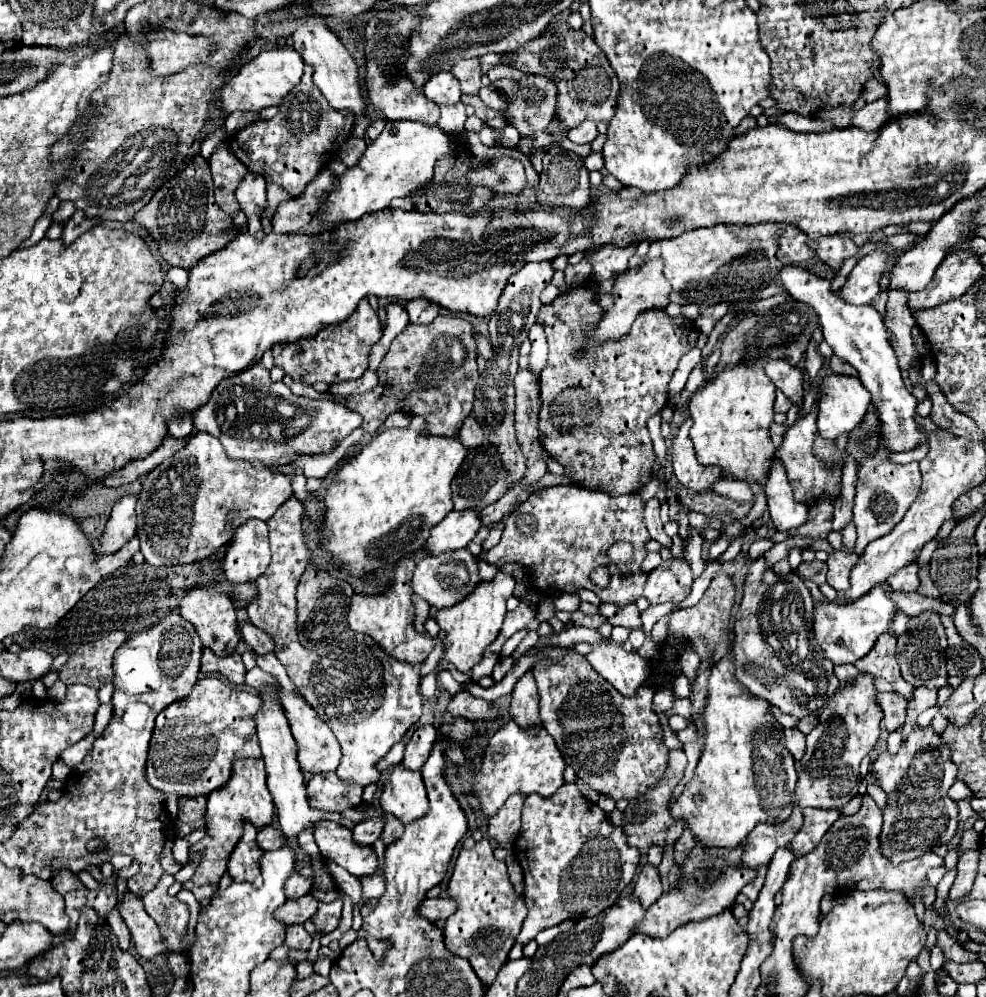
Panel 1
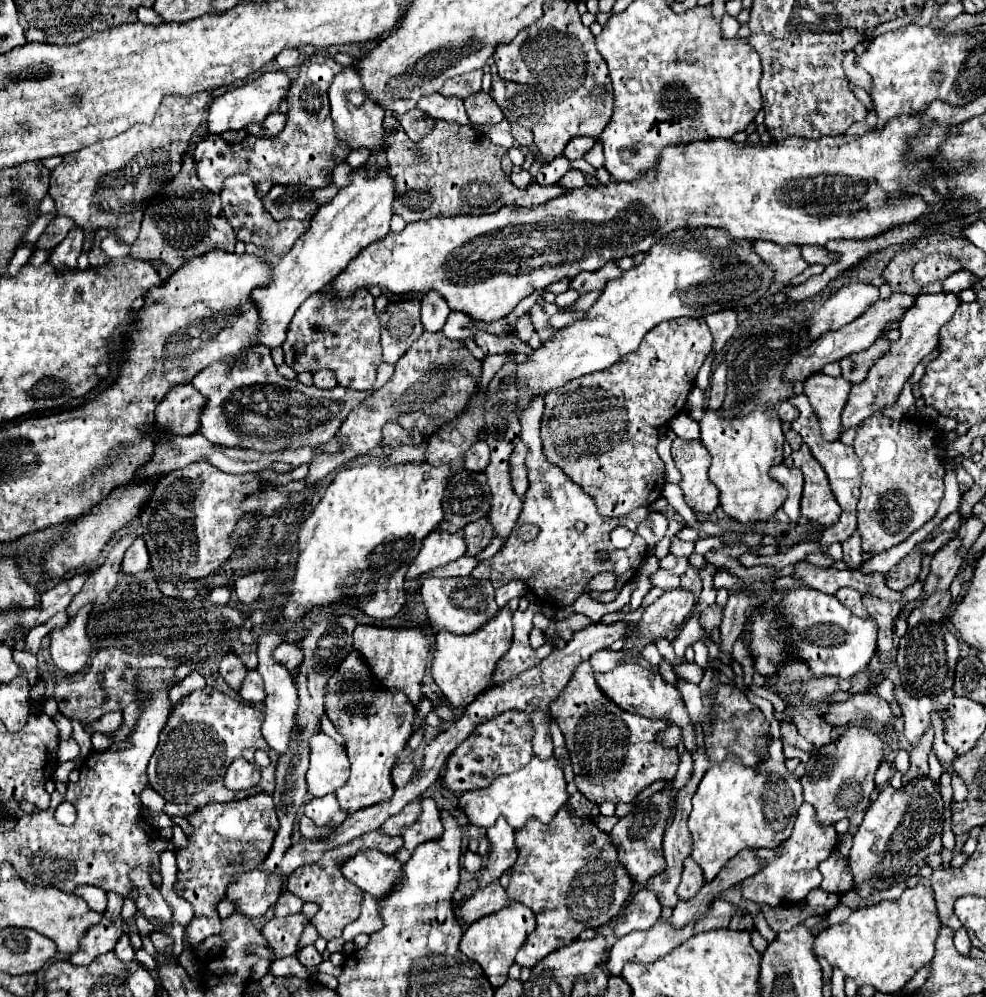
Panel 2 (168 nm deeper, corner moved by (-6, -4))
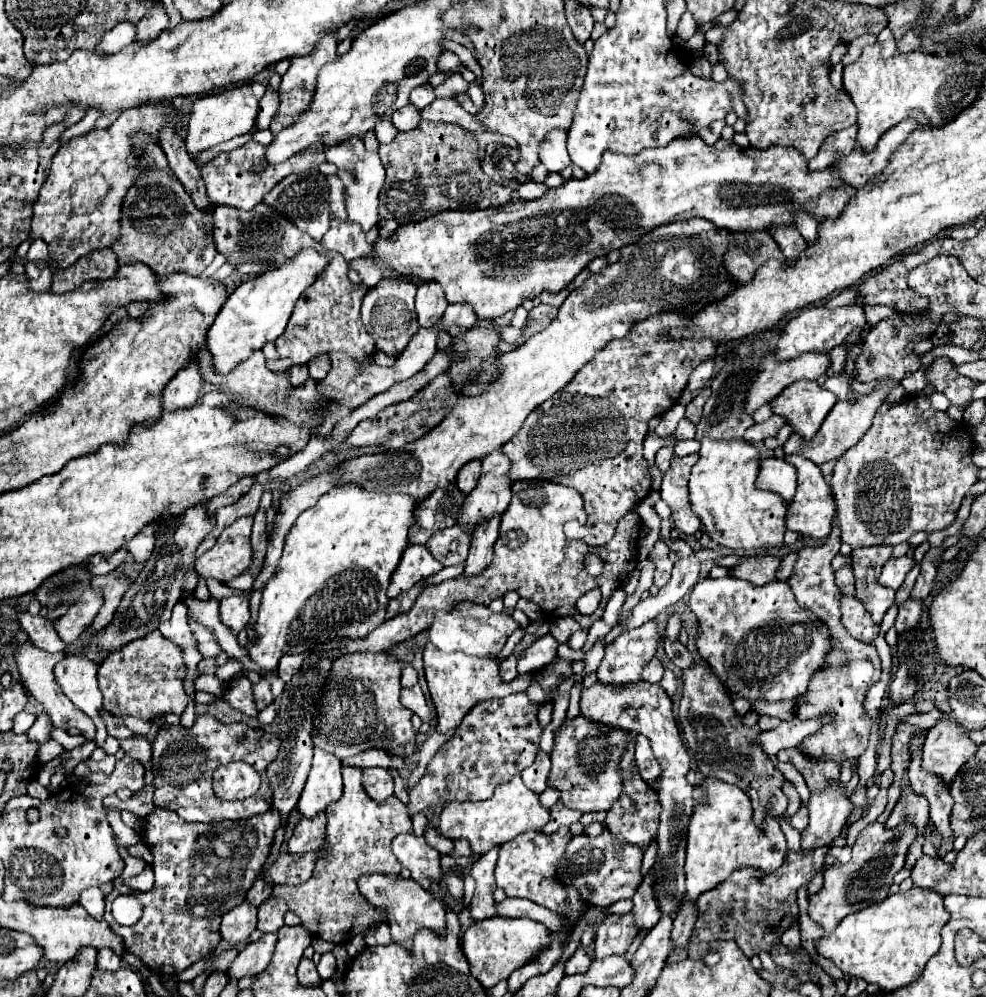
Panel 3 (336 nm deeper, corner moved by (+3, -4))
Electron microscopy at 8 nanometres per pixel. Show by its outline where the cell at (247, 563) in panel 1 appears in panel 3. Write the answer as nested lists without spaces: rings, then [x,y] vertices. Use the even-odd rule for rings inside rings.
[[[233,595],[221,601],[219,607],[219,617],[223,621],[225,627],[229,627],[235,635],[245,629],[245,625],[249,623],[249,601],[241,595]]]

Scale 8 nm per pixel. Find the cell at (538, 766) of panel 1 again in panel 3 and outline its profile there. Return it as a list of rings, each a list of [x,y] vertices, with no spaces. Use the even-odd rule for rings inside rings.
[[[515,775],[509,783],[499,785],[499,789],[495,789],[495,795],[491,799],[449,803],[441,813],[439,831],[447,839],[467,839],[471,851],[483,855],[495,845],[511,841],[517,833],[539,831],[543,825],[547,825],[547,821],[549,821],[549,809],[543,809],[539,805],[539,795],[535,795],[523,785],[521,775]]]

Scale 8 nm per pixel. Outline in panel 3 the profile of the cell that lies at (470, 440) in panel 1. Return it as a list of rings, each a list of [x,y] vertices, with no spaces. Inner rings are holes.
[[[471,461],[467,463],[459,475],[457,475],[457,485],[461,489],[461,493],[471,493],[479,481],[479,475],[481,475],[481,461]]]

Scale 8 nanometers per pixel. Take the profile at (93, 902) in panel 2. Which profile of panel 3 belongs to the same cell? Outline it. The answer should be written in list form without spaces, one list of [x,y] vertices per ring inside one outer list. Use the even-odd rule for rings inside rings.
[[[89,887],[81,893],[81,899],[79,899],[79,905],[85,907],[85,911],[95,917],[95,919],[103,919],[103,913],[105,913],[105,893],[99,889],[99,887]]]

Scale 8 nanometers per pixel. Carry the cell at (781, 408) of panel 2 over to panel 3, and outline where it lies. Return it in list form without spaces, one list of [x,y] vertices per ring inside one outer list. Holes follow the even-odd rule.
[[[769,417],[765,423],[759,423],[759,425],[751,425],[745,433],[743,439],[747,439],[749,443],[761,443],[765,441],[767,437],[773,437],[777,435],[777,431],[785,425],[785,419],[783,417]]]

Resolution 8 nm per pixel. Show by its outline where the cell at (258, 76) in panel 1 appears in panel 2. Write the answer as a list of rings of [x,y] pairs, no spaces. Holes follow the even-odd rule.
[[[278,69],[278,71],[266,71],[258,79],[242,87],[236,87],[232,91],[226,91],[224,95],[216,97],[208,109],[208,131],[214,135],[220,135],[228,129],[244,129],[250,123],[262,123],[266,115],[274,113],[280,107],[282,99],[286,99],[290,85],[292,85],[290,75]]]

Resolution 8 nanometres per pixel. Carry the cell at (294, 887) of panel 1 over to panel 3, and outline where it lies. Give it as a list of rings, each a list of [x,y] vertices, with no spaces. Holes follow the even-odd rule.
[[[269,897],[269,901],[265,901],[259,907],[259,921],[257,921],[257,929],[261,933],[275,933],[283,927],[283,915],[287,911],[287,903],[281,897]]]

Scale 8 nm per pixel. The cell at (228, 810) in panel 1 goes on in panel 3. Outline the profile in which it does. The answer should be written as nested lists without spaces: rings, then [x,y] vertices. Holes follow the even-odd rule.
[[[159,807],[145,819],[149,821],[149,829],[141,833],[141,841],[153,855],[151,867],[155,871],[153,889],[137,897],[143,903],[145,913],[133,927],[119,925],[111,915],[111,903],[117,897],[117,891],[111,891],[105,897],[105,919],[111,929],[123,937],[127,949],[153,973],[159,977],[175,977],[199,959],[213,955],[217,949],[221,941],[219,929],[191,929],[191,923],[197,923],[193,919],[219,921],[227,909],[233,909],[245,899],[255,877],[259,877],[267,863],[281,817],[275,809],[269,809],[267,813],[245,821],[231,821],[231,831],[225,833],[199,833],[199,823],[187,823],[177,813]]]

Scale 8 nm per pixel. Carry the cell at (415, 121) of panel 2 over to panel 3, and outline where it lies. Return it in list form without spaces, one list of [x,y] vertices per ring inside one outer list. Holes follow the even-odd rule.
[[[379,121],[379,125],[375,127],[375,135],[379,143],[391,143],[397,135],[397,129],[391,125],[391,121]]]

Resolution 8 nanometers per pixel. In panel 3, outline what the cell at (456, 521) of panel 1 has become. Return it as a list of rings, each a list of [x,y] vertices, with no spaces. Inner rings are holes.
[[[409,545],[407,553],[403,553],[401,563],[397,565],[395,573],[391,575],[391,583],[387,589],[387,597],[395,599],[399,593],[405,593],[419,581],[427,579],[429,575],[435,575],[443,565],[437,563],[427,547],[423,545]]]

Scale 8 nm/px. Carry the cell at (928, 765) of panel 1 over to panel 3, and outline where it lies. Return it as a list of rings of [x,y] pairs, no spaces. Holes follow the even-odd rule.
[[[879,821],[869,823],[857,837],[853,845],[853,859],[847,865],[831,865],[825,871],[823,889],[815,895],[809,895],[809,917],[819,923],[825,935],[831,935],[839,921],[849,913],[865,909],[867,905],[879,903],[889,895],[889,887],[893,885],[893,877],[905,865],[905,853],[909,845],[917,839],[917,829],[911,823],[901,823],[895,829],[887,829]]]

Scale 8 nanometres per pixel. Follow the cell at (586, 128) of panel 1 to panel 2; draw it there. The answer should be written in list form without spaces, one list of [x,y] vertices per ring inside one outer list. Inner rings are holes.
[[[574,137],[574,139],[566,145],[564,155],[566,155],[570,161],[582,159],[584,153],[586,153],[588,149],[592,149],[594,143],[596,143],[596,139],[592,139],[592,137]]]

